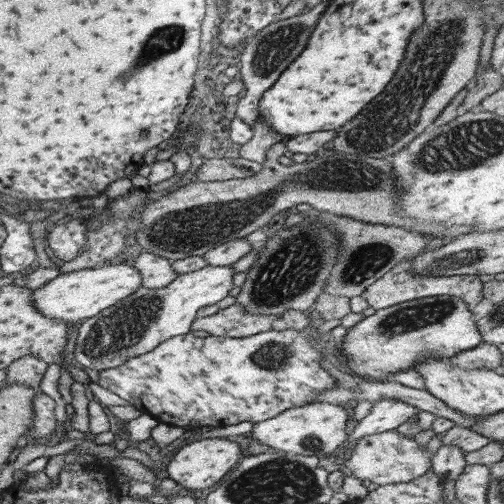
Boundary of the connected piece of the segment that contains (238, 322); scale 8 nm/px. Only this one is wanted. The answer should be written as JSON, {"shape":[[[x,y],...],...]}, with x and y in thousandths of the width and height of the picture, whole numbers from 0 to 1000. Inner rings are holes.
{"shape":[[[474,603],[450,607],[421,627],[387,633],[379,655],[399,655],[419,667],[474,671],[538,653],[546,627],[498,627],[486,623]]]}

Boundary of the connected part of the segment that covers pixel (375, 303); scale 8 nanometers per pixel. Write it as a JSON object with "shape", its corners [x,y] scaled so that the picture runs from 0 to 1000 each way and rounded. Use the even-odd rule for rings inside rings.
{"shape":[[[819,512],[798,514],[780,536],[772,536],[768,544],[760,544],[742,563],[732,563],[714,585],[728,609],[756,615],[794,603],[796,599],[810,599],[812,595],[831,595],[851,587],[889,585],[911,591],[929,611],[937,611],[944,601],[950,601],[956,589],[956,562],[950,558],[946,546],[911,546],[911,548],[827,548],[827,544],[813,544],[813,520]]]}

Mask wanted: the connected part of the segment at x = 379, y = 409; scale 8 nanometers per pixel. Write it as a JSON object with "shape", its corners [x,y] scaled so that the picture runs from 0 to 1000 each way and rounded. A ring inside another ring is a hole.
{"shape":[[[756,790],[740,796],[732,819],[706,835],[688,861],[690,873],[708,873],[720,865],[740,863],[782,851],[829,813],[825,806],[804,802],[778,790]]]}

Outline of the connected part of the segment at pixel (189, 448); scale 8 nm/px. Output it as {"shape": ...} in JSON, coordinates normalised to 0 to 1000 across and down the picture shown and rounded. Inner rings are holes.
{"shape":[[[423,867],[383,873],[351,889],[329,927],[333,948],[371,972],[385,972],[395,984],[417,970],[450,935],[456,935],[474,913],[474,885],[446,867]]]}

